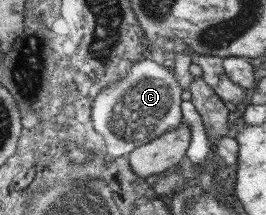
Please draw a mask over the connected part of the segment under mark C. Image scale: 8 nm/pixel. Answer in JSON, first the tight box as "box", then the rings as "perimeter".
{"box":[91,59,181,162],"perimeter":[[[143,59],[141,63],[133,64],[123,79],[105,85],[91,103],[93,129],[105,141],[103,161],[112,162],[115,158],[127,157],[132,149],[177,127],[181,123],[181,91],[172,71]]]}

